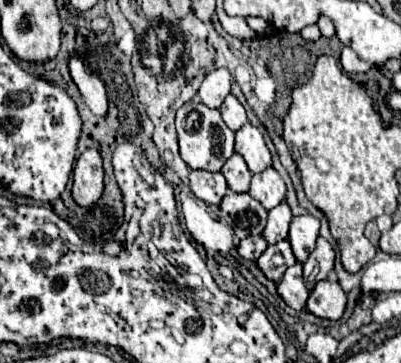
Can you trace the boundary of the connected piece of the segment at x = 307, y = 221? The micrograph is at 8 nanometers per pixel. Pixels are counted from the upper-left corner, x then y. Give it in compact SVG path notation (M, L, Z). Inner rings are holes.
M302 214L302 216L292 218L288 240L298 262L304 262L308 254L314 250L318 230L320 230L320 220L312 214Z

